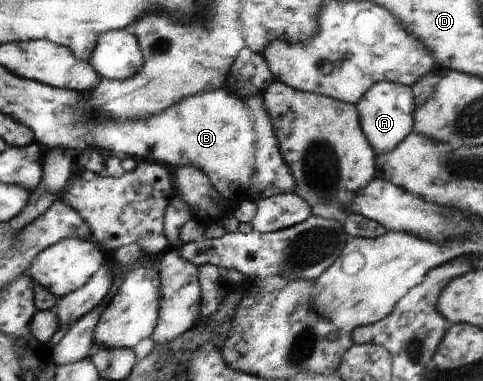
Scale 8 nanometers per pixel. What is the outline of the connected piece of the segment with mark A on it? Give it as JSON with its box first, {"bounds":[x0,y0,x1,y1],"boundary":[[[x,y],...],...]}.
{"bounds":[357,82,415,154],"boundary":[[[394,82],[374,84],[357,103],[362,131],[377,154],[391,152],[413,132],[415,101],[409,86]]]}

